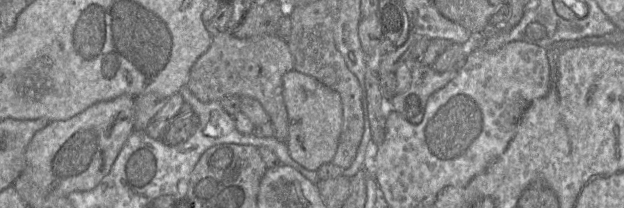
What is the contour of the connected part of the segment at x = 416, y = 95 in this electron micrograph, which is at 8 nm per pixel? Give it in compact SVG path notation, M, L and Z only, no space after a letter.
M412 61L410 67L411 83L404 92L393 96L389 109L397 111L410 123L418 124L424 117L430 96L448 84L459 68L437 72L421 61Z

